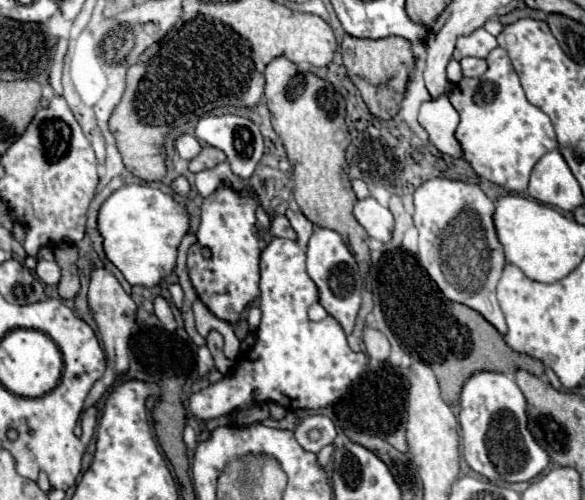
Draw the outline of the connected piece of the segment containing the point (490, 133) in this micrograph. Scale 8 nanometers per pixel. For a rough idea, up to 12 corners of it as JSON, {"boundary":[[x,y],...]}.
{"boundary":[[505,49],[449,91],[479,177],[523,193],[557,149]]}

